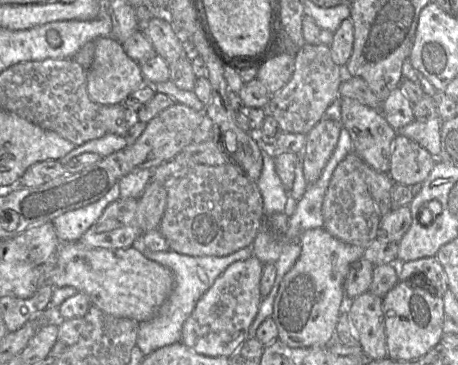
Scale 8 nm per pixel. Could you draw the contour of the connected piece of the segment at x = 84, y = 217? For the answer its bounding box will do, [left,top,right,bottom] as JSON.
[52,183,120,242]

